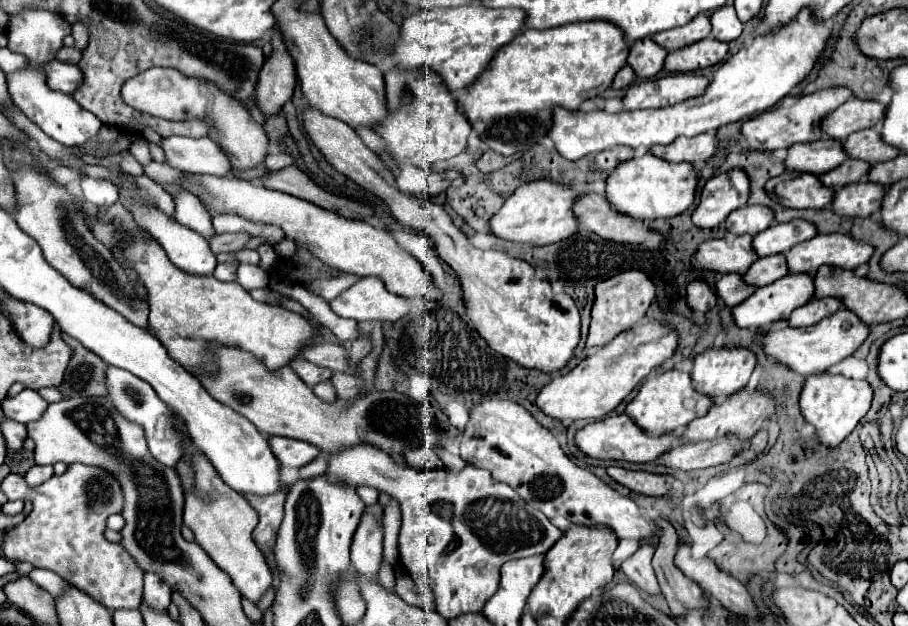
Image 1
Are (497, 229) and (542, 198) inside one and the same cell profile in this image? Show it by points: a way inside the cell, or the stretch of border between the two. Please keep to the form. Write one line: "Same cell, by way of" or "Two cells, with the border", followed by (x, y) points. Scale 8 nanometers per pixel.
Same cell, by way of (526, 201)

